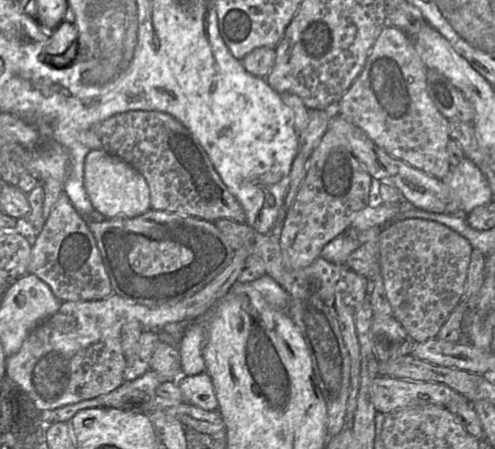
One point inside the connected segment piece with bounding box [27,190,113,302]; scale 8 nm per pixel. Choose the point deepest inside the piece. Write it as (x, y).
(65, 255)

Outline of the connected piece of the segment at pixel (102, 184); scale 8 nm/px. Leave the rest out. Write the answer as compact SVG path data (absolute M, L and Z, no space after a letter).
M103 150L87 154L84 186L94 209L106 219L134 218L151 209L150 189L143 175L131 164Z

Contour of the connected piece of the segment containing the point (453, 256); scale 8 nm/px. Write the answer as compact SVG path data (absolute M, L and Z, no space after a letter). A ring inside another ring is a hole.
M407 218L395 220L379 233L379 265L387 300L394 318L401 324L409 340L423 342L435 338L450 313L461 301L473 247L462 235L436 221Z

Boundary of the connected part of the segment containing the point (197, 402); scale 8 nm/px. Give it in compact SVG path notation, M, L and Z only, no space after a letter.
M206 370L196 375L181 375L175 382L183 394L184 402L203 410L217 410L216 392Z

